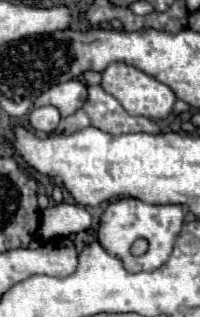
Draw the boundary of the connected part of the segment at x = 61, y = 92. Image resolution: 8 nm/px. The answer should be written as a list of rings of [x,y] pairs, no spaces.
[[[69,79],[65,83],[57,83],[47,93],[41,93],[35,99],[35,107],[53,105],[59,109],[63,117],[67,117],[79,111],[79,107],[83,107],[85,101],[87,101],[87,85],[79,79]]]

